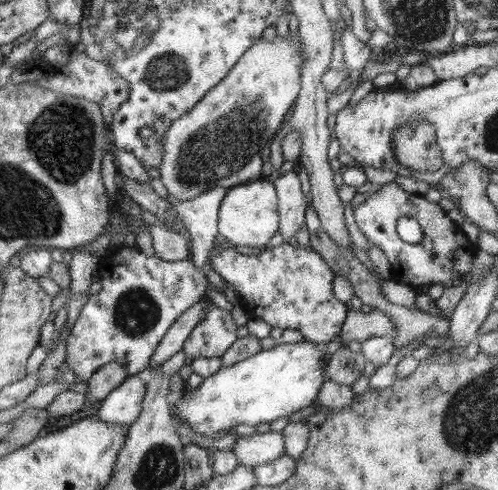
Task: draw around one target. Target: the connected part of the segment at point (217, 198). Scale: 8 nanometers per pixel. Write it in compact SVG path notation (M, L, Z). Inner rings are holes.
M211 188L190 200L179 201L174 197L168 200L191 234L190 259L198 270L206 268L210 249L218 236L218 213L226 193L227 188Z

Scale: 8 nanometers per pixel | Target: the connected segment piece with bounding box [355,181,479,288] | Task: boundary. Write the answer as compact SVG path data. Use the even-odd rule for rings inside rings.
M391 181L375 186L374 193L356 208L355 222L364 236L386 254L395 281L410 287L424 284L441 284L444 288L469 285L474 255L479 248L438 203L429 202L416 193L408 193L398 181ZM400 217L414 218L420 223L424 231L422 242L408 244L397 236L397 220Z

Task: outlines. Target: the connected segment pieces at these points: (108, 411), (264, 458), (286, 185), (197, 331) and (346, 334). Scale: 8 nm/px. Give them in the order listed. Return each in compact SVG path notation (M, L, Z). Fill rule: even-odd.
M129 375L101 402L100 420L110 426L132 425L142 411L145 392L144 382L138 375Z
M279 432L255 433L251 436L236 436L232 451L236 453L240 465L254 468L270 464L285 454L284 440Z
M294 171L273 178L273 183L278 199L279 232L283 238L290 238L305 224L306 195L302 193L298 175Z
M206 299L207 313L204 320L192 329L184 343L184 354L192 360L198 358L220 358L239 337L236 323L230 311L220 309Z
M352 308L347 312L343 327L339 332L339 338L343 344L350 344L352 340L361 342L370 337L383 336L392 339L396 336L395 324L380 311L364 313L354 311Z

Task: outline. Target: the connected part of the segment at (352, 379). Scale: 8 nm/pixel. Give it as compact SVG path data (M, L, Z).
M348 347L336 350L328 361L330 381L353 386L364 375L367 360L361 352L352 352Z

